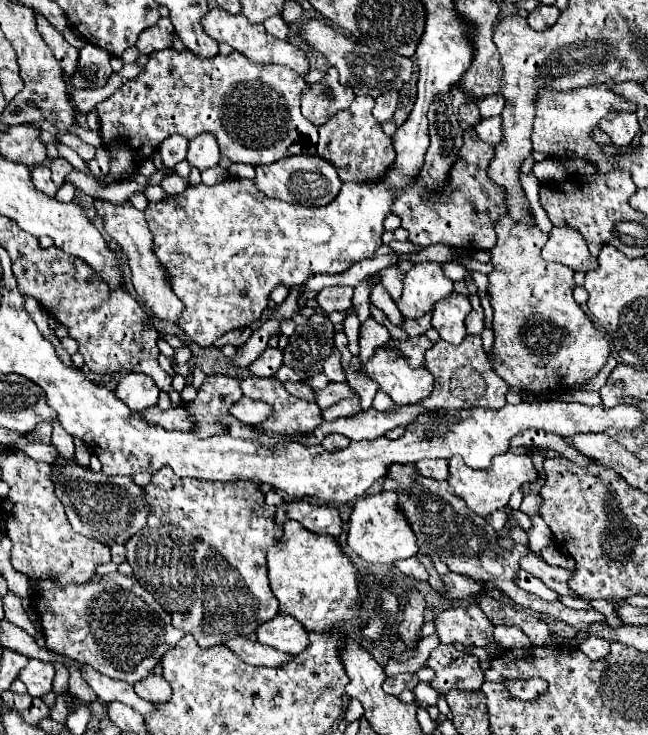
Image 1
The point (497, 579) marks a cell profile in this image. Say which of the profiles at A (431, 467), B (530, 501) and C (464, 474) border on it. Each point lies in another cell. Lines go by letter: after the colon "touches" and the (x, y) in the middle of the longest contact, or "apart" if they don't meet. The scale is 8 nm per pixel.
A: touches (427, 476)
B: apart
C: touches (464, 501)

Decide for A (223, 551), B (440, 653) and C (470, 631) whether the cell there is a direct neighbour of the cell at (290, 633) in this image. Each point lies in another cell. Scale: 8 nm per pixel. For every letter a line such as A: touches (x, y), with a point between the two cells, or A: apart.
A: touches (265, 621)
B: apart
C: apart

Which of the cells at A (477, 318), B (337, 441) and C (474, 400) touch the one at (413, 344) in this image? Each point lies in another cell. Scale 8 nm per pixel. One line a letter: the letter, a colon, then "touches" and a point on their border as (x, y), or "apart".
A: apart
B: apart
C: touches (424, 355)

